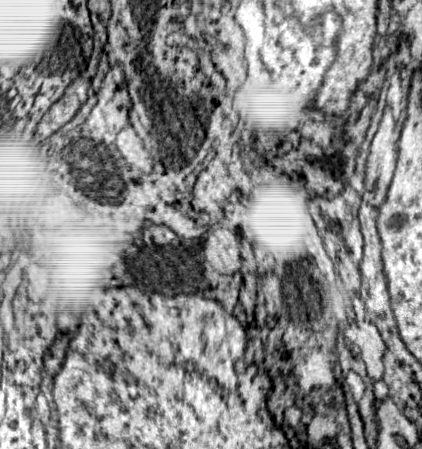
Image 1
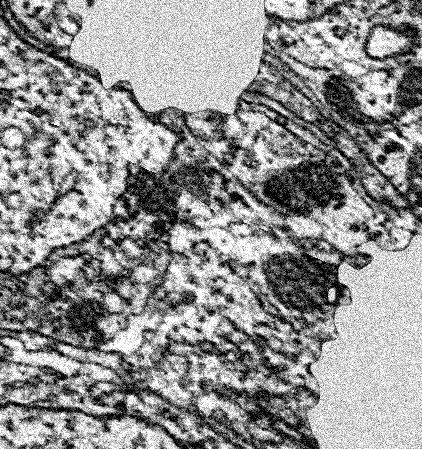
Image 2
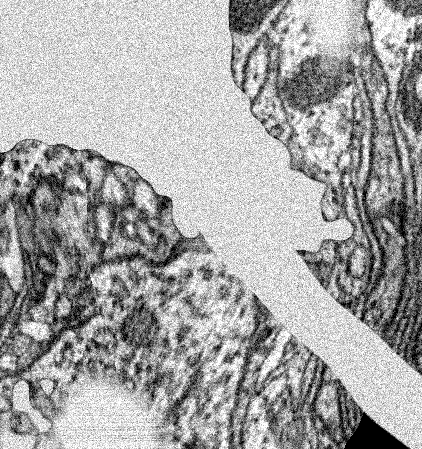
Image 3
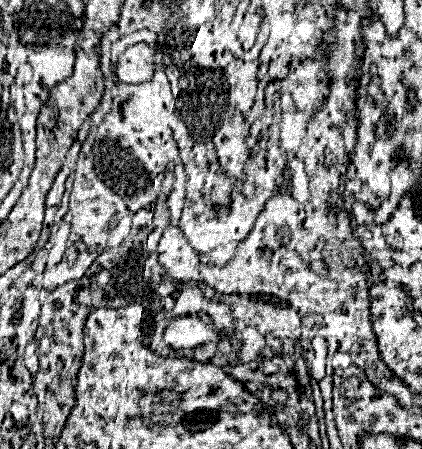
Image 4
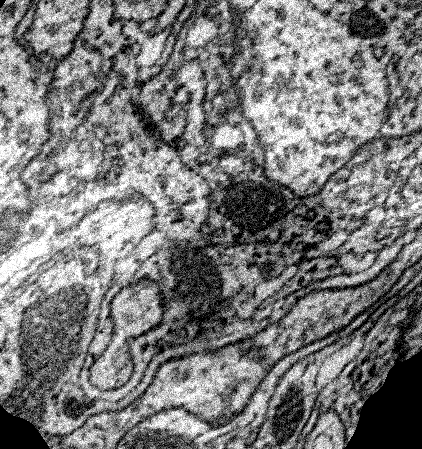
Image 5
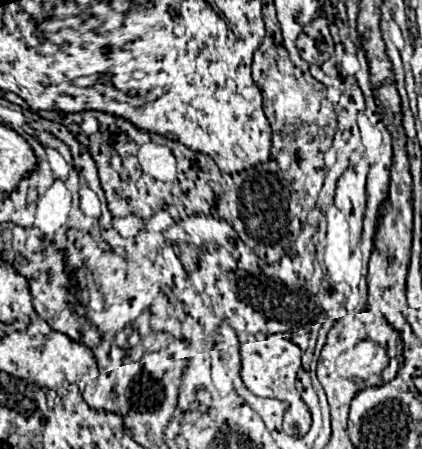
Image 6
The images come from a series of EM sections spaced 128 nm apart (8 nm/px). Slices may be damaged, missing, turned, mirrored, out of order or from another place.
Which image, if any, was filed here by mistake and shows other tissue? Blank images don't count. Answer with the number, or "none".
none

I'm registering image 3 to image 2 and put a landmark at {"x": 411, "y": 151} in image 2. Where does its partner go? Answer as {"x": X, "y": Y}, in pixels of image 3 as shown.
{"x": 410, "y": 22}

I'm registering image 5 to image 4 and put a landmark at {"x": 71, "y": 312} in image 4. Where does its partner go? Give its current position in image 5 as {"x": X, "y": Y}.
{"x": 324, "y": 213}

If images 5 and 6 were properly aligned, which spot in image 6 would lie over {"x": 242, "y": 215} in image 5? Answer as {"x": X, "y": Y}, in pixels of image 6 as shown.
{"x": 268, "y": 232}

